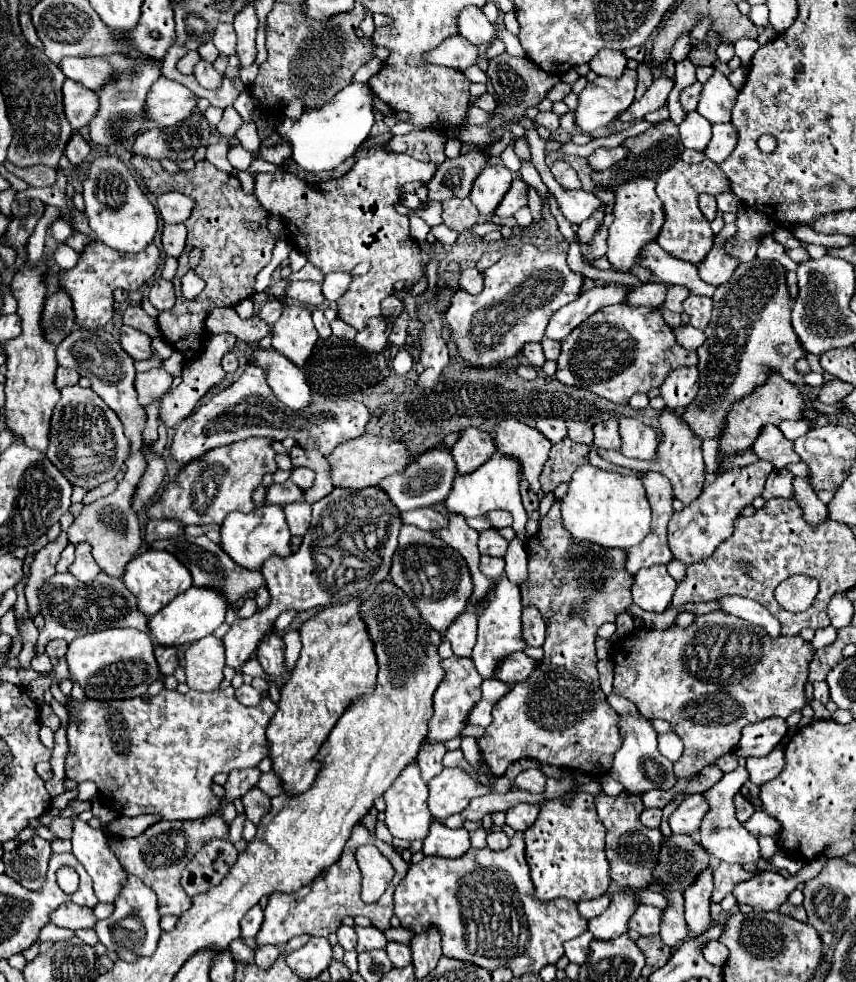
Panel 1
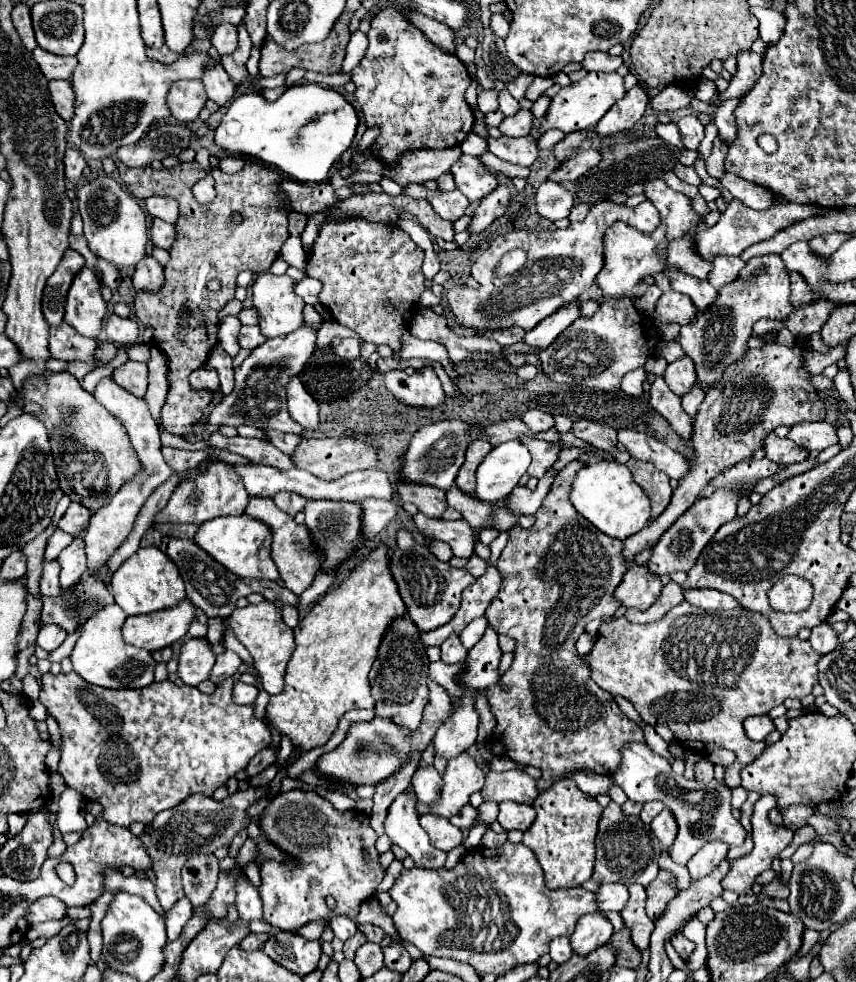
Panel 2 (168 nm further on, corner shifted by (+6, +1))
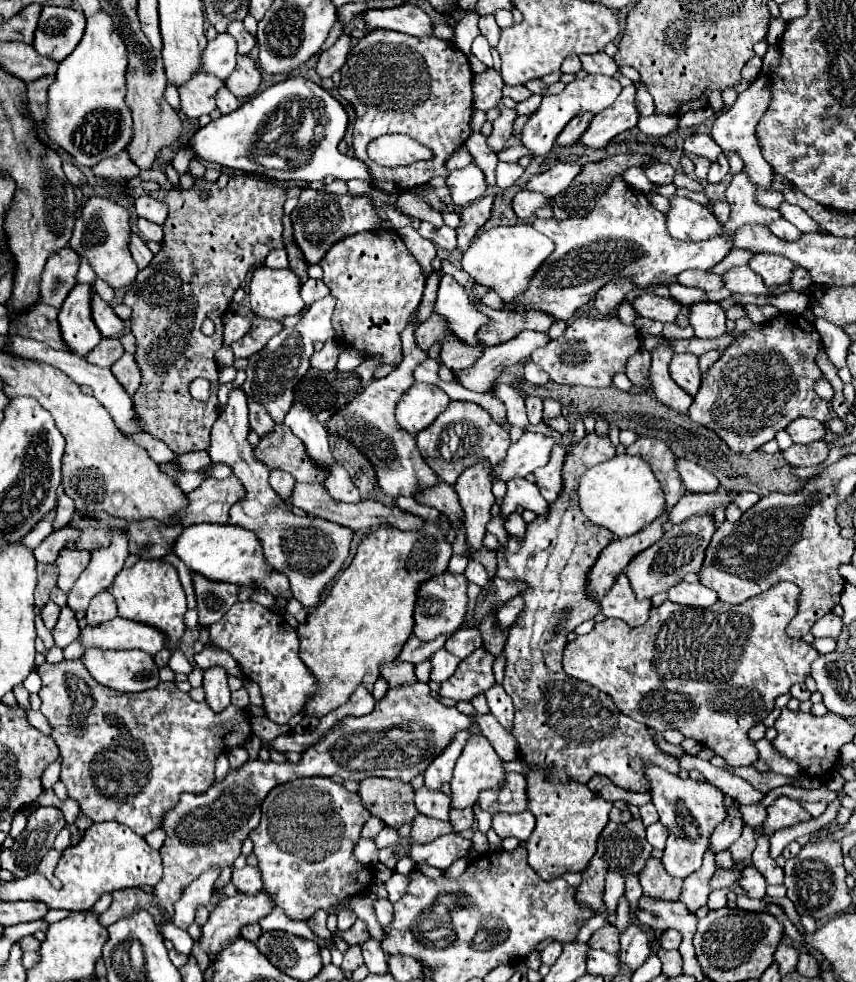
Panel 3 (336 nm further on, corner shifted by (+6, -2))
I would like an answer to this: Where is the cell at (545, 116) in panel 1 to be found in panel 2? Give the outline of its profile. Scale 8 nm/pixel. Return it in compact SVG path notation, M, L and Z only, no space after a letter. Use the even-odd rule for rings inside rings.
M521 109L517 115L505 117L503 123L499 125L499 131L503 135L509 135L509 137L523 137L523 135L531 133L533 121L535 121L535 115L527 109Z

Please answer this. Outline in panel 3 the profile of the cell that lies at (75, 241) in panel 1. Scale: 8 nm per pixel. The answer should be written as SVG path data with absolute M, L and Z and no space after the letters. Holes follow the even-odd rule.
M61 248L47 260L41 276L41 300L45 304L55 304L57 308L63 304L69 290L75 286L79 264L81 260L71 248Z

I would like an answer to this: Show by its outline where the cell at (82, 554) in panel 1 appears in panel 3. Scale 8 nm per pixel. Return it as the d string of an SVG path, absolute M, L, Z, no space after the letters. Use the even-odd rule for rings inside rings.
M67 548L61 550L61 554L57 558L57 566L59 566L57 586L63 592L71 590L71 586L75 584L75 580L79 578L79 574L89 564L89 558L91 558L91 554L87 550L67 550Z

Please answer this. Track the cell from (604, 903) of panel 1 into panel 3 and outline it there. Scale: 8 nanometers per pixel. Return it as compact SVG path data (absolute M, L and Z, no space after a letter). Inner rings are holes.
M607 872L605 876L605 904L609 912L615 912L617 908L617 898L625 892L623 886L623 876L619 872Z

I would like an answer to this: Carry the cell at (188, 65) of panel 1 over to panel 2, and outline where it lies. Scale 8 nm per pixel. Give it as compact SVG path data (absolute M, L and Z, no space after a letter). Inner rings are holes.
M161 47L161 49L147 49L147 55L149 55L151 59L161 61L161 63L173 63L173 61L177 61L177 57L181 57L181 53L171 51L171 49L167 49L167 47Z

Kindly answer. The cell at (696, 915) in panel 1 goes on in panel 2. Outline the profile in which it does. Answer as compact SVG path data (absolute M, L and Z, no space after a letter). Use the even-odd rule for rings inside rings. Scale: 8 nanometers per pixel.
M711 841L711 845L703 845L703 849L699 849L699 853L695 853L687 863L691 879L697 881L717 869L717 865L725 859L727 851L727 845L723 845L721 841Z

